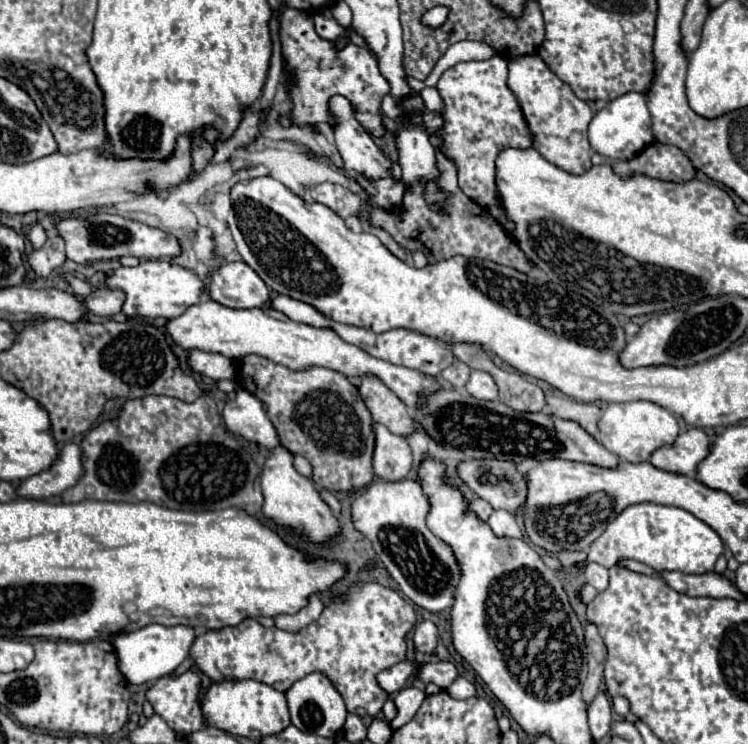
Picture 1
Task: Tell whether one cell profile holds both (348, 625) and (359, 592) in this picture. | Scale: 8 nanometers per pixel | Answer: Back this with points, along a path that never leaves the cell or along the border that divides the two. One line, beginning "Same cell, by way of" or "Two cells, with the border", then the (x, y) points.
Same cell, by way of (360, 612)

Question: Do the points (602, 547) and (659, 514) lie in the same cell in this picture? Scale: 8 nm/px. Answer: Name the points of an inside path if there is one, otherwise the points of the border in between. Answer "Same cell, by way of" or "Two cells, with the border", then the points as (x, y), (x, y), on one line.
Same cell, by way of (606, 537), (648, 542), (668, 538), (671, 517)

